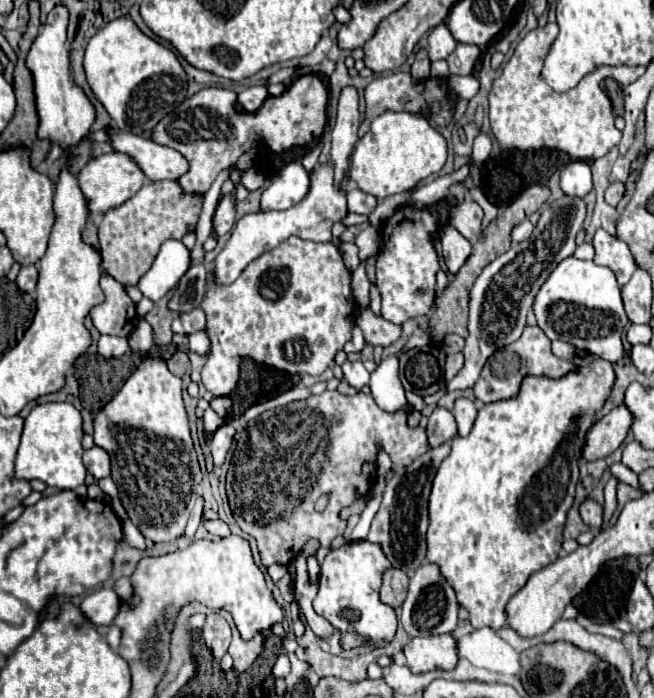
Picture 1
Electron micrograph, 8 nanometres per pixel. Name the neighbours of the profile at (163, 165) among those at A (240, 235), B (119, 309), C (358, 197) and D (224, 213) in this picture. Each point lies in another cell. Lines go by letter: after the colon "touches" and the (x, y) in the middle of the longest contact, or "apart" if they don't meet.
A: apart
B: apart
C: apart
D: apart

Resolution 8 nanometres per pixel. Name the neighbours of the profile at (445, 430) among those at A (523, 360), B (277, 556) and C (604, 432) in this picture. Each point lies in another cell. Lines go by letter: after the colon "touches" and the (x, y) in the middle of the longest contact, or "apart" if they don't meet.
A: apart
B: touches (427, 439)
C: apart

